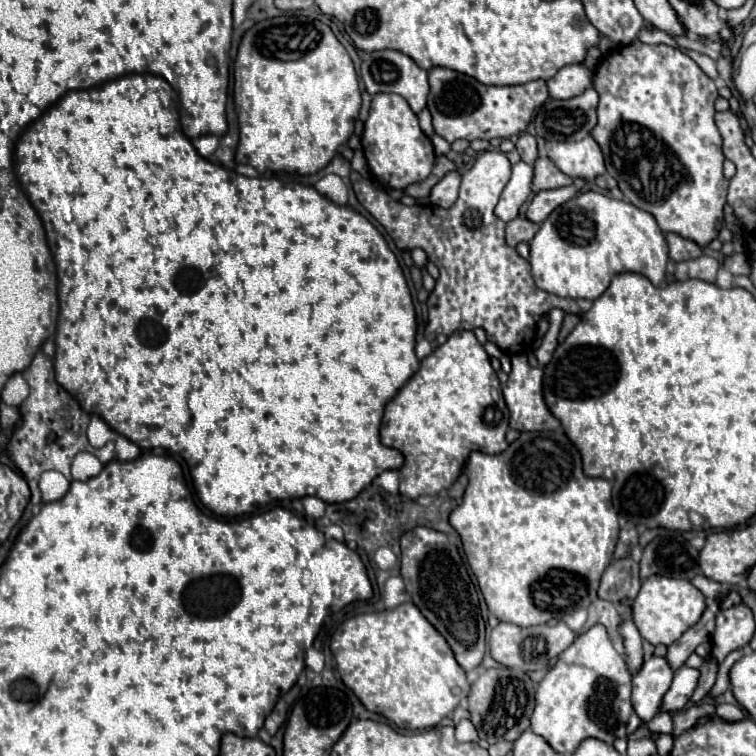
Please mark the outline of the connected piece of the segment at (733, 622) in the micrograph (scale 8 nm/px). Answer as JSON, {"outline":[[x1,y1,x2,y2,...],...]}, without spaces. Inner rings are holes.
{"outline":[[735,604,727,610,721,610,717,616,717,628,713,632,713,654,719,662,731,652,741,646,747,646,755,632,753,612,745,604]]}

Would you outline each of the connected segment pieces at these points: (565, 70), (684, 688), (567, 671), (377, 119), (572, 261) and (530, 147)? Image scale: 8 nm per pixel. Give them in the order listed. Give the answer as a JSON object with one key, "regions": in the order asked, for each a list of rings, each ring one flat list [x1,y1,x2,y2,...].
{"regions":[[[585,64,563,66,551,80,547,80,549,96,555,100,567,100,579,96,593,84,593,72]],[[681,666,675,670,675,678,671,688,667,690,667,694,663,696,663,704,661,710,663,712,677,712,683,710,687,706,687,702,691,700,693,690,697,688,697,680,699,680,699,670,689,668,689,666]],[[591,626,567,650,577,650,577,656,587,656,587,666,567,664,563,660,555,664,537,688,531,730,561,754,573,754,585,738,599,738,607,744,615,742,615,734,617,738,627,738,631,718,635,716,631,706,631,672,625,668,623,656,613,648,605,626]],[[375,94,369,118,365,122,365,132,361,138,363,152,367,156,373,176,381,178,389,188,405,188,409,184,421,182,431,174,433,168,433,146,429,138,421,132,415,112,409,108,405,98,397,94]],[[581,192,557,206,545,218,529,248,531,276,537,288,563,298,585,300,601,296,619,272,643,274,659,286,665,280,669,260,667,240,649,212,599,192]],[[523,132,515,146,517,146,517,152,521,154,521,160,525,160,529,164,533,164,537,160,537,142,535,142,535,138,531,134]]]}

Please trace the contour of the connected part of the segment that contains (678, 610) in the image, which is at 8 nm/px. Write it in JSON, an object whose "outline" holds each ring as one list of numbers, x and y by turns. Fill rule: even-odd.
{"outline":[[651,576,643,580,641,590,637,598,633,600,633,620,639,630,639,634,651,642,657,644,673,644,687,632,703,614,705,610,705,596,689,582,681,578,667,578,667,576]]}

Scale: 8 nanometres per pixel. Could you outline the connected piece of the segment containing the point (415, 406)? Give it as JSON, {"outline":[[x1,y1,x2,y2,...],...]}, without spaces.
{"outline":[[461,330,423,358,419,372,385,406,381,442,405,456,405,464,399,470,399,492,405,498,417,500,419,496,435,496,449,488,459,478,473,450,485,454,503,452,507,448,507,430,509,410,489,354,473,332]]}

